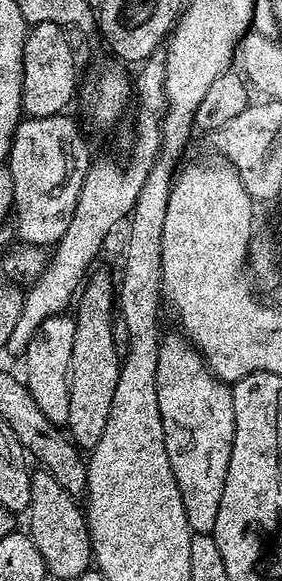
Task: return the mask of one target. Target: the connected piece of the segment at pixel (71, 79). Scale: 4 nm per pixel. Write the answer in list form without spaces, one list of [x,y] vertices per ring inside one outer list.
[[[55,20],[40,21],[33,24],[28,30],[28,38],[24,44],[24,70],[22,71],[22,103],[23,112],[28,117],[59,117],[65,112],[64,109],[72,101],[76,93],[76,72],[78,66],[76,57],[70,51],[66,43],[64,26],[57,25]]]

